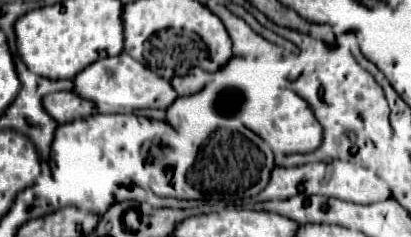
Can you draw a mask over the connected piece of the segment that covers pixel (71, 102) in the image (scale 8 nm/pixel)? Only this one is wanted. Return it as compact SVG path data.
M54 92L44 98L44 108L48 110L54 120L70 122L82 116L90 116L94 112L94 104L76 92Z

